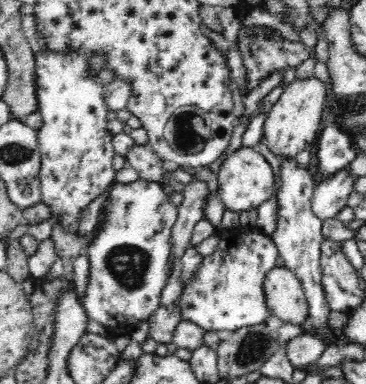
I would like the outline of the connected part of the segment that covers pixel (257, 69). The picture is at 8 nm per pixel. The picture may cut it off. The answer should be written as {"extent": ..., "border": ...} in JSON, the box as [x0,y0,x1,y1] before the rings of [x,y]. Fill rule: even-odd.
{"extent":[237,25,311,95],"border":[[[255,25],[255,27],[242,26],[239,35],[237,35],[237,47],[242,55],[246,71],[245,95],[253,91],[269,75],[301,65],[305,59],[309,59],[311,53],[311,47],[308,48],[303,42],[286,40],[283,36],[276,35],[276,33],[268,33],[268,27],[259,27],[259,25]]]}

